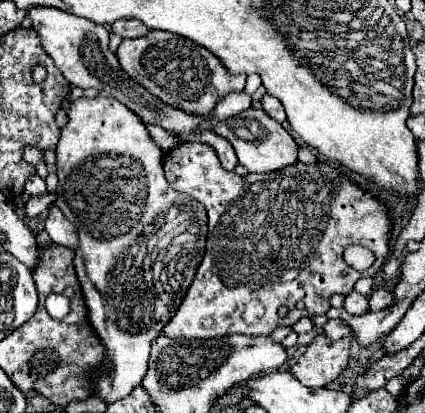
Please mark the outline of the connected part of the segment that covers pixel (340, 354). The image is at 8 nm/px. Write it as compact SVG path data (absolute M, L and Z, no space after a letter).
M322 334L314 338L312 344L308 344L306 352L300 356L300 360L290 368L290 372L294 374L294 378L298 378L298 382L302 382L306 388L324 388L328 386L332 380L336 380L342 370L348 364L348 356L350 356L350 338L340 338L340 340L326 340Z

